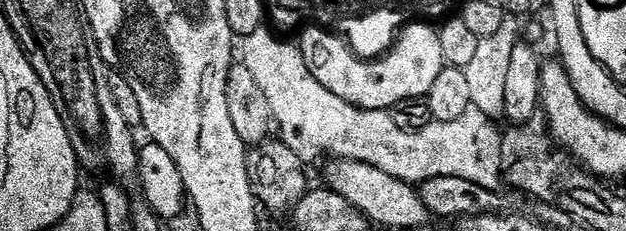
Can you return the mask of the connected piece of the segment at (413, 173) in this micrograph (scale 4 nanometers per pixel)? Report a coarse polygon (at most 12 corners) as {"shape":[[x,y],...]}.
{"shape":[[260,29],[240,54],[281,141],[421,184],[503,185],[502,134],[474,105],[402,131]]}

